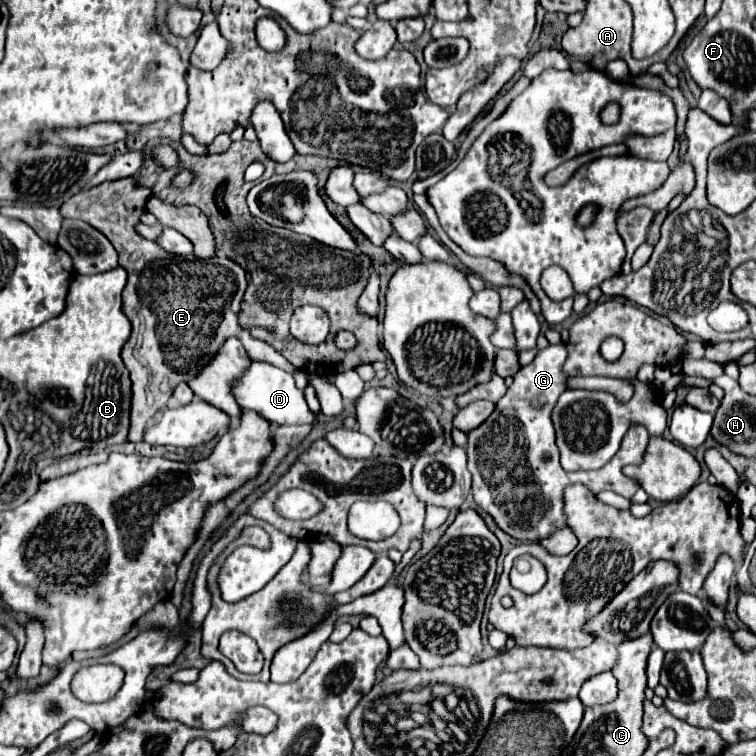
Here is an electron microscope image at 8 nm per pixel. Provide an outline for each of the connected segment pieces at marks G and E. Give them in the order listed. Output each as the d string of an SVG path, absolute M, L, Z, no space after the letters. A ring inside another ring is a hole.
M556 344L556 346L548 346L546 350L540 350L536 354L536 358L514 376L514 384L508 388L506 396L496 404L496 412L492 412L492 416L480 428L476 428L468 434L466 452L468 452L468 470L472 474L474 500L480 508L484 508L496 520L498 528L502 528L506 534L510 534L512 538L516 538L520 542L538 542L540 538L546 538L548 534L552 534L556 528L564 526L560 494L562 494L562 488L572 484L572 482L584 482L594 492L612 490L616 494L622 494L624 498L632 498L636 494L636 490L640 488L638 480L632 480L632 478L624 476L624 472L622 472L622 466L640 464L642 458L644 458L650 436L648 436L648 430L640 424L632 424L628 428L620 450L600 470L566 472L560 466L560 452L558 452L558 446L556 446L556 434L554 434L554 426L552 426L552 408L556 406L558 396L564 390L568 390L568 374L564 372L566 358L568 358L568 350L566 350L564 344ZM534 480L540 486L540 494L542 494L542 500L544 500L542 508L536 512L538 526L534 526Z
M134 176L112 184L118 186L112 186L108 192L100 192L98 202L90 208L80 208L82 196L78 194L70 198L60 212L64 218L80 218L90 222L94 228L104 232L108 240L112 240L116 252L120 254L120 266L128 272L128 284L122 292L122 310L130 320L142 318L140 322L144 324L138 360L142 360L148 368L150 380L136 380L132 386L132 428L128 440L142 442L148 420L166 406L174 388L180 382L190 382L196 378L200 370L218 354L224 340L232 336L242 342L252 360L268 362L292 374L296 368L282 358L282 354L278 354L270 344L252 338L238 324L240 302L248 288L246 270L226 256L214 256L208 260L192 258L190 264L186 258L174 256L156 242L142 238L136 232L136 224L140 224L142 210L146 210L150 190L138 186Z

